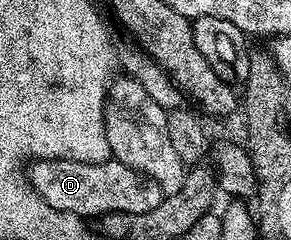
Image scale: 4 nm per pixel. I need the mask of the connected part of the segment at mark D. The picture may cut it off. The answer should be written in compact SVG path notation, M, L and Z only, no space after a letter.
M108 158L98 162L85 160L35 160L32 163L31 176L29 172L29 184L33 191L49 206L53 206L62 212L71 212L80 218L96 216L102 218L108 212L148 212L165 199L164 189L158 188L156 184L142 177L125 166L120 160Z

